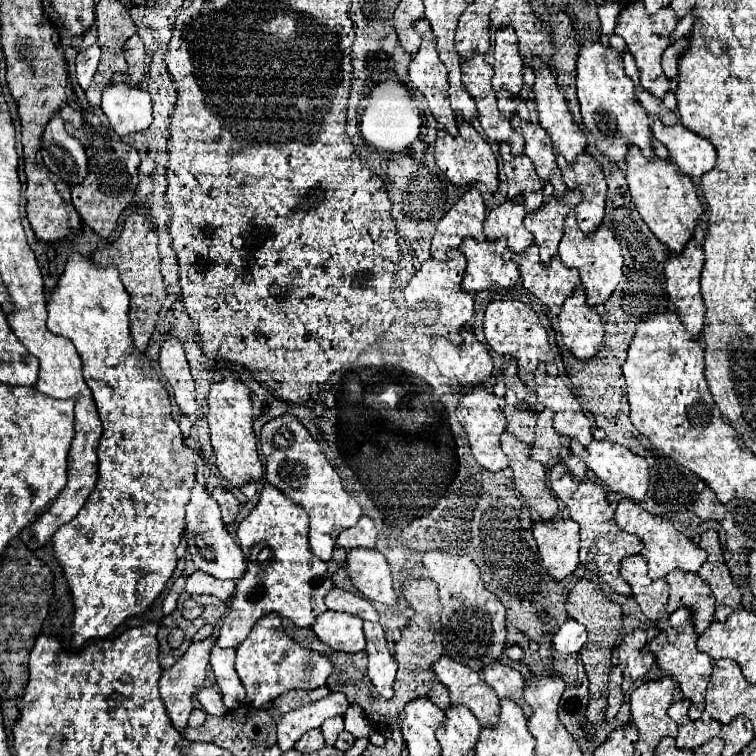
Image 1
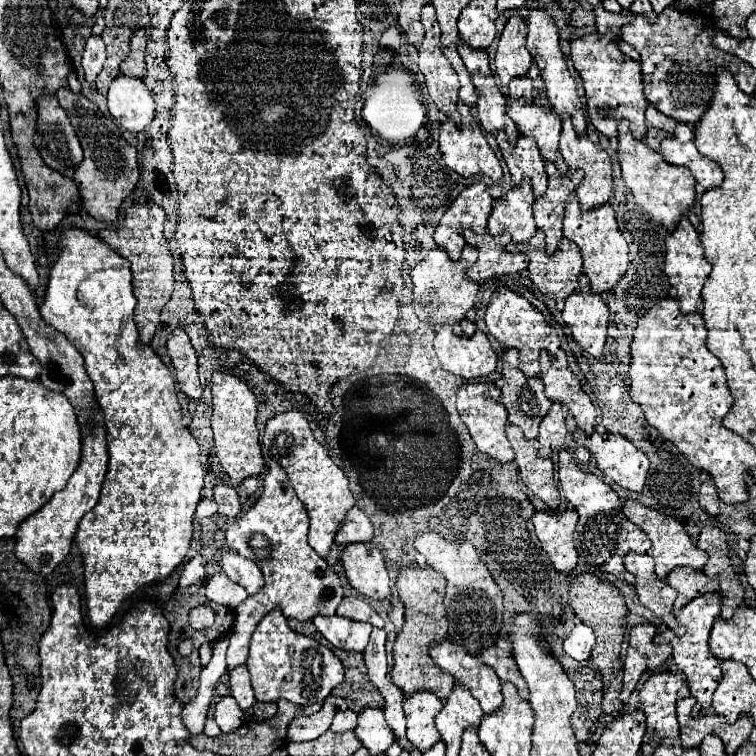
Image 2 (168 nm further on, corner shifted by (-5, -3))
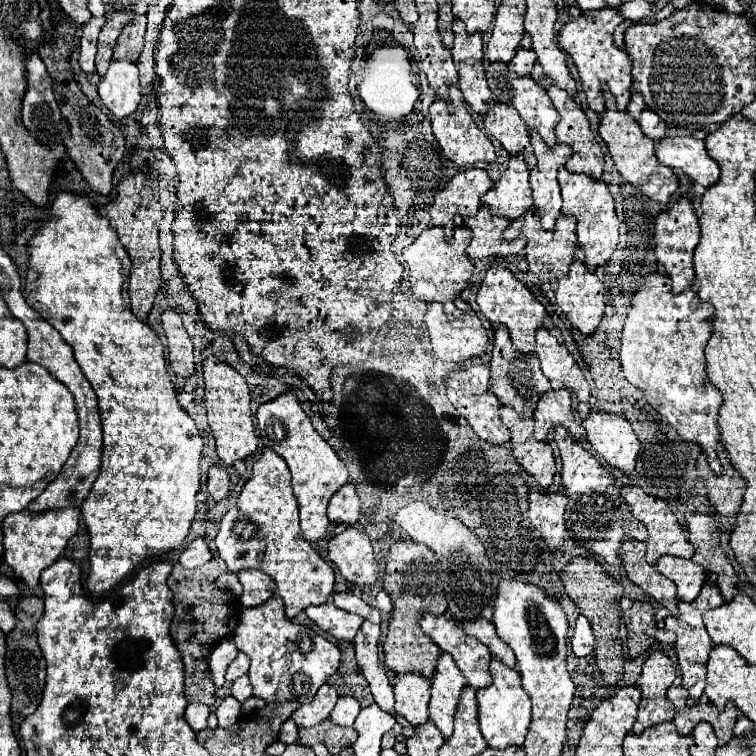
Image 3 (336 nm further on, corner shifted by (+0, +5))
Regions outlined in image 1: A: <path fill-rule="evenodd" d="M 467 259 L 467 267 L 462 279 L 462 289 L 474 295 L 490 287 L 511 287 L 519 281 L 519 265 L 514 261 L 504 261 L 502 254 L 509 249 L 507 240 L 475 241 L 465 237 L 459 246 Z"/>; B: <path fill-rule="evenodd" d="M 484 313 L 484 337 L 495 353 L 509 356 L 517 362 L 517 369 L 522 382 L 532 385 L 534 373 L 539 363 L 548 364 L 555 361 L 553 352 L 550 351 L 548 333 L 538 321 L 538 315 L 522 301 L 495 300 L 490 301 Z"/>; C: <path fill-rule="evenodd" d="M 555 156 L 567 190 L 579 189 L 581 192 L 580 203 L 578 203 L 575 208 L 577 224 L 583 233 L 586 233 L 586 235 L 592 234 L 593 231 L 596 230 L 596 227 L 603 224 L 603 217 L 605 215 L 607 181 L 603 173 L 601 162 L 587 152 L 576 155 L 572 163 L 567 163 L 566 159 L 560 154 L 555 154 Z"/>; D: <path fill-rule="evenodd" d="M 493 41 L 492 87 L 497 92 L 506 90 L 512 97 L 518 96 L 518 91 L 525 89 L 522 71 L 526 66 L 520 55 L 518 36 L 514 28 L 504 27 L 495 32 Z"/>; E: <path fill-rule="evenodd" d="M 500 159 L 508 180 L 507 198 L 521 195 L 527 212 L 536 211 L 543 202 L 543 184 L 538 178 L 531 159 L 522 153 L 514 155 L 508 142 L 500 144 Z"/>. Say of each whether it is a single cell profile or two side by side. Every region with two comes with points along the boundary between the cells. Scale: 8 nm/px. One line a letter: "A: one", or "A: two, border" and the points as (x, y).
A: one
B: one
C: one
D: one
E: one

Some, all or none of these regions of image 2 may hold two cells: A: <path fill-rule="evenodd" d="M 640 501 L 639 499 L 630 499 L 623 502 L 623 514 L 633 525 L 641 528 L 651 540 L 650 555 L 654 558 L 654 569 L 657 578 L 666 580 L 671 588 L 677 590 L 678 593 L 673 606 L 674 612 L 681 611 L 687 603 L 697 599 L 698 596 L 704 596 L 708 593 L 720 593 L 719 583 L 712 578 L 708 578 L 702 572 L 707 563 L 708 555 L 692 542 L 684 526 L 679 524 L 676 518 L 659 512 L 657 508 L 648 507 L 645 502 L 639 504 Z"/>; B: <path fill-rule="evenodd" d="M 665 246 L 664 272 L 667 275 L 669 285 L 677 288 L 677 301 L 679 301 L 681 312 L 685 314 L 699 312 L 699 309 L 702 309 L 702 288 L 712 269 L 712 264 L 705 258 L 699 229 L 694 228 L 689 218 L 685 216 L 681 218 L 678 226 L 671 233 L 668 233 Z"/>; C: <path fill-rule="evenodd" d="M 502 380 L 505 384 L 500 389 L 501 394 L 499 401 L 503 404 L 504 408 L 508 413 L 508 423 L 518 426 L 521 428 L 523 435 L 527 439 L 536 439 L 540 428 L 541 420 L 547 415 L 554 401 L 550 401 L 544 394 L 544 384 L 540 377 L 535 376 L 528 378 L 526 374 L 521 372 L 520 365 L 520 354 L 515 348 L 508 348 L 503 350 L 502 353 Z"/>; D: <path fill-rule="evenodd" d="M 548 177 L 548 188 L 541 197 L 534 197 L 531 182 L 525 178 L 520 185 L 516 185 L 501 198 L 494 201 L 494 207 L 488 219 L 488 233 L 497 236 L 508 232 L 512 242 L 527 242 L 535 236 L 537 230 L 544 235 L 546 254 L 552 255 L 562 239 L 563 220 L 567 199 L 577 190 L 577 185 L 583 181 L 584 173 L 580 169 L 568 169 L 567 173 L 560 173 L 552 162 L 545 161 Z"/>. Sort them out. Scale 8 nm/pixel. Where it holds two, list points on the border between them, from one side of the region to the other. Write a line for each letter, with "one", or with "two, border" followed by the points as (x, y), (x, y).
A: two, border (701, 571), (688, 565), (680, 565), (675, 567), (666, 576), (666, 579)
B: one
C: one
D: two, border (536, 197), (532, 203), (531, 211), (534, 224), (538, 229)

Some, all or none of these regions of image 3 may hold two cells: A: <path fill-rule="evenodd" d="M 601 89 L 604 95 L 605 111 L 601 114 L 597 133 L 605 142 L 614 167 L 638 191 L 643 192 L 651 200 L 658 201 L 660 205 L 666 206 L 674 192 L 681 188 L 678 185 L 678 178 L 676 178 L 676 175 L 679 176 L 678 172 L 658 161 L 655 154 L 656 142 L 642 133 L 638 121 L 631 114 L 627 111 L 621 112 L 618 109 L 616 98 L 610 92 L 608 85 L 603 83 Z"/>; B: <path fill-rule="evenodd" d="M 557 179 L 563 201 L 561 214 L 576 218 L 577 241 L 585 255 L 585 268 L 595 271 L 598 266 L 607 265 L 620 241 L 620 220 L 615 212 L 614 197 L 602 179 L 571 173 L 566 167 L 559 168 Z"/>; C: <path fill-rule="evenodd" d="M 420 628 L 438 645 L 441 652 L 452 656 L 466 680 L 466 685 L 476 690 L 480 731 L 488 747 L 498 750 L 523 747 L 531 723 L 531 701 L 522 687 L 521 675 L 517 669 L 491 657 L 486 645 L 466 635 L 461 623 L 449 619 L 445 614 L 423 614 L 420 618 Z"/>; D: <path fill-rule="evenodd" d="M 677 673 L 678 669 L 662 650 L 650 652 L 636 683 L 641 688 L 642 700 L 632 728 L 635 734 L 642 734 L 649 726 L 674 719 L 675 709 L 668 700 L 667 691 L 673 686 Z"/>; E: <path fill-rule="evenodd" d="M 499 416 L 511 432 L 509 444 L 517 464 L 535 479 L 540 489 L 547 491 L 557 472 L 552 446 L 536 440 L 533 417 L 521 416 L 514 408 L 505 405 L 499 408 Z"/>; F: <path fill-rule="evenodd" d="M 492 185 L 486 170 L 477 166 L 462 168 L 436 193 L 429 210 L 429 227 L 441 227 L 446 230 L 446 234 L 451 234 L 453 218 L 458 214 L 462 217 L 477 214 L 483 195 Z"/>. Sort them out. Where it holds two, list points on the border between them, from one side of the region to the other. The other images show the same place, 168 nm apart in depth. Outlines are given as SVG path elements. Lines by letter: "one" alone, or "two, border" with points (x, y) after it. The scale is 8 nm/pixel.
A: one
B: one
C: two, border (491, 657), (488, 666), (491, 682), (476, 691)
D: one
E: one
F: one

